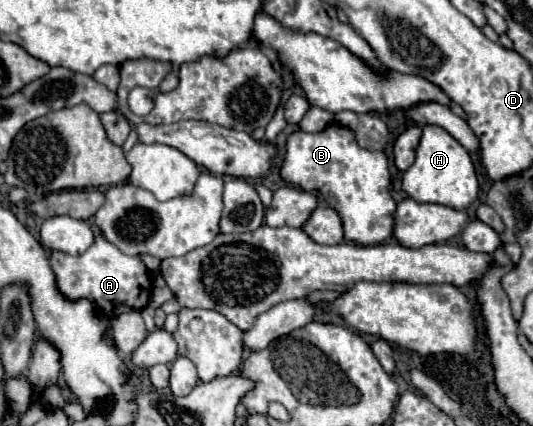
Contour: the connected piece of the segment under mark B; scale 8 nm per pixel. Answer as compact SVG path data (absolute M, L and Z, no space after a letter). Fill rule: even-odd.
M332 123L322 133L292 133L286 143L280 175L300 189L320 191L330 207L338 211L346 241L378 245L392 239L396 203L388 191L388 157L380 151L362 149L350 129Z

